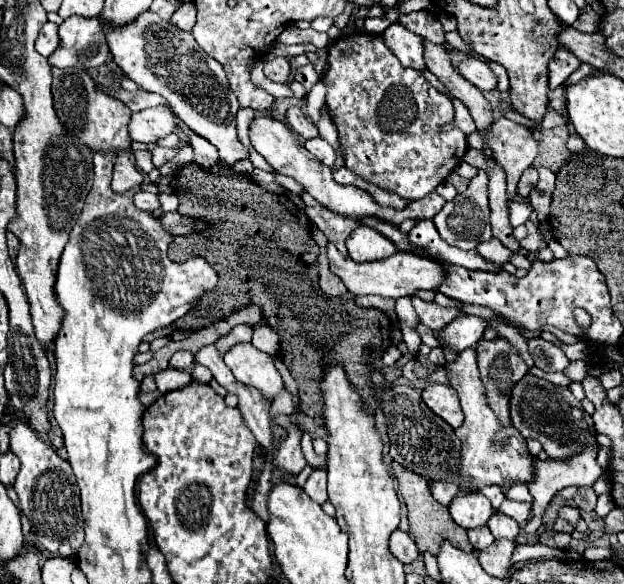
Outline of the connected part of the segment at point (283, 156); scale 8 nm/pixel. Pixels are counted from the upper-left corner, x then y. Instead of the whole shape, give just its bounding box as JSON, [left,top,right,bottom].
[249,116,445,224]

